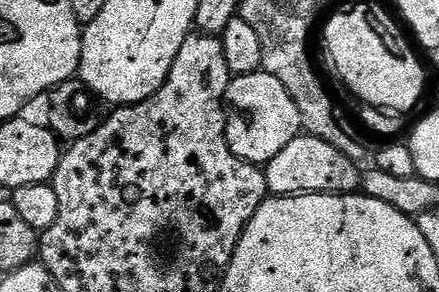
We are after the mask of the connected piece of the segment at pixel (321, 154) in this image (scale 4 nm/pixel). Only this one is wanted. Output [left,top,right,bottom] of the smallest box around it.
[265,136,362,196]

